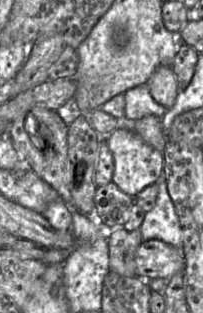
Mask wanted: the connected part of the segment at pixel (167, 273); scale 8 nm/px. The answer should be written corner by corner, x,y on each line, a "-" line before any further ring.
143,240
135,253
136,273
140,279
160,278
169,280
183,272
185,259
180,247
161,240

